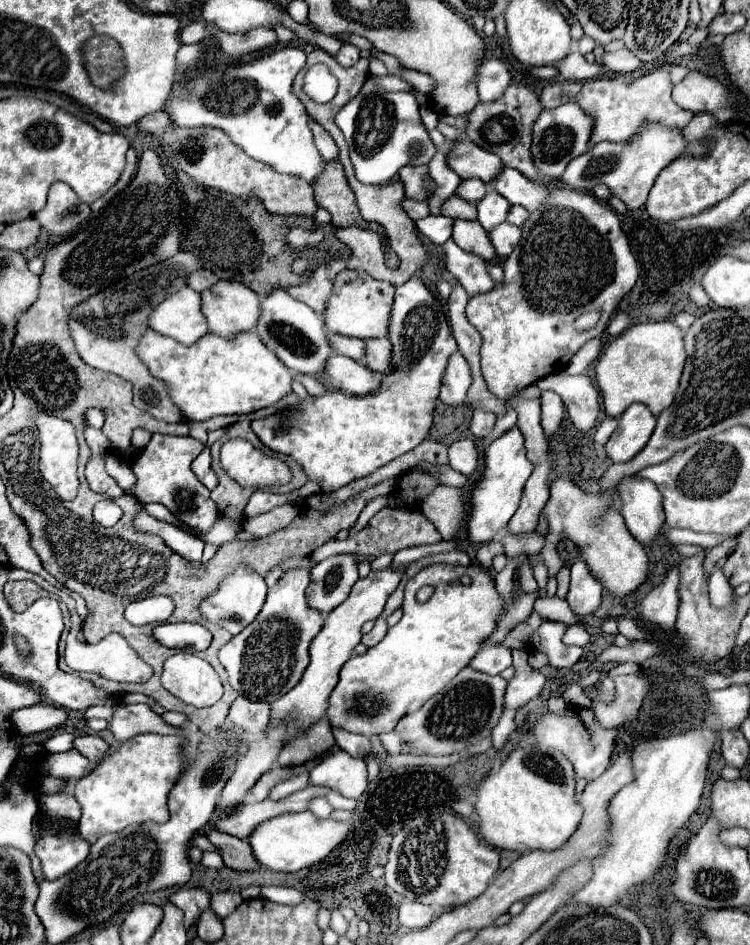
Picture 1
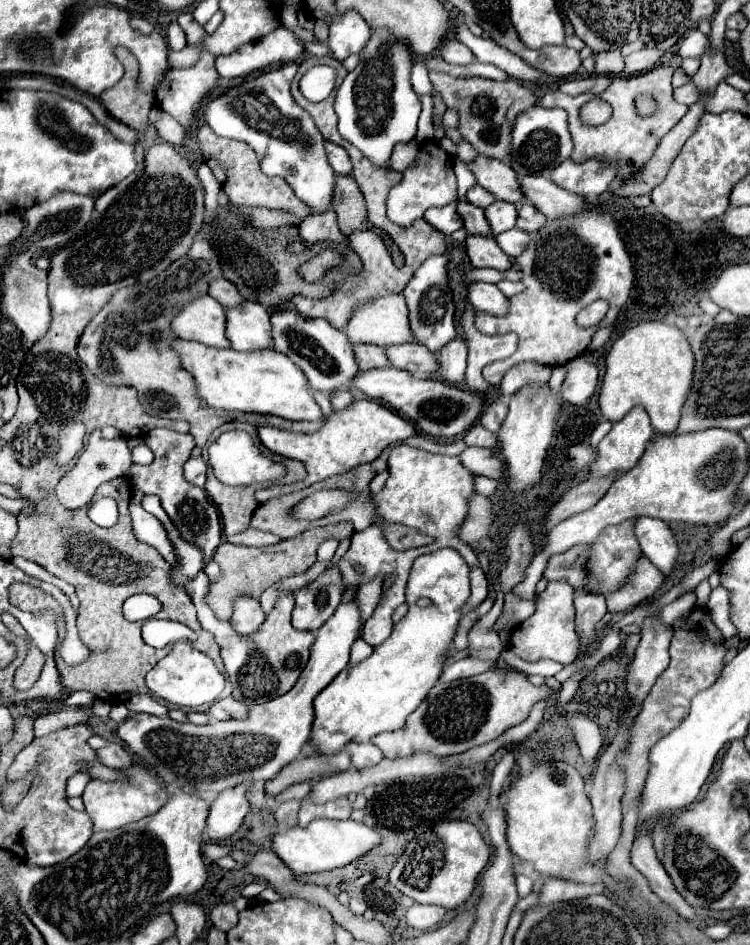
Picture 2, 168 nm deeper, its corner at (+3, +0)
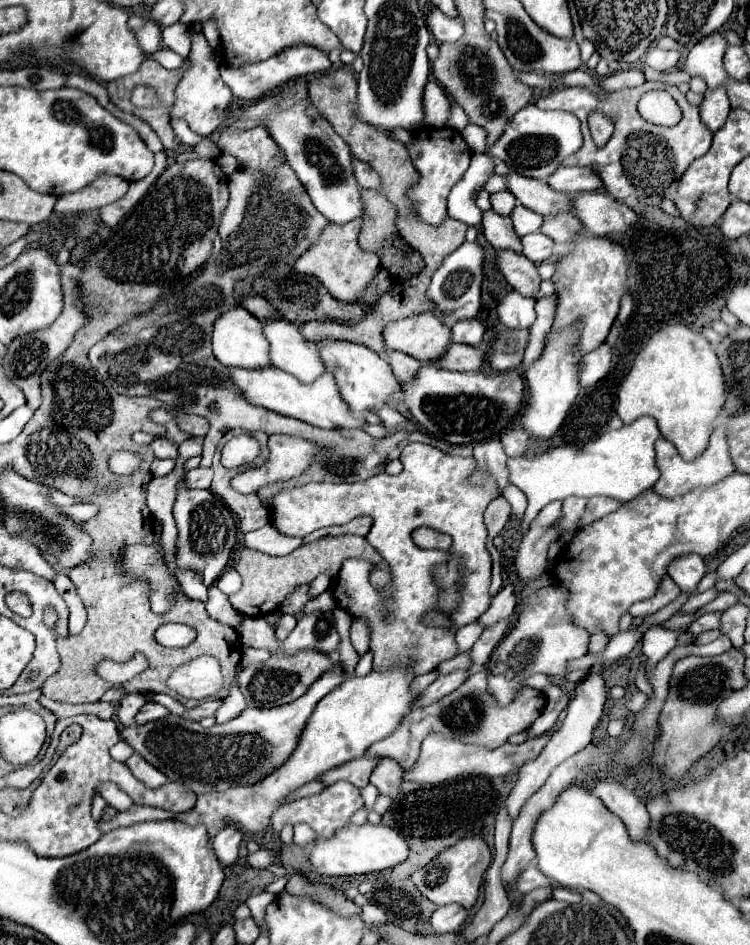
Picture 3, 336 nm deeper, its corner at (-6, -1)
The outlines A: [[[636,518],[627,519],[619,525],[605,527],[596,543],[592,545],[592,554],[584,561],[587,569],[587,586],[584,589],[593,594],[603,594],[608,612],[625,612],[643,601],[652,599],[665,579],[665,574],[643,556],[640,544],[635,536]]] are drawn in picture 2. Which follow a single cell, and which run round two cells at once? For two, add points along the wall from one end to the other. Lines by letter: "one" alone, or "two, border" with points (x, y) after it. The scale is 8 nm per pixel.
A: two, border (642, 556), (634, 563), (634, 567), (625, 581), (604, 595)

